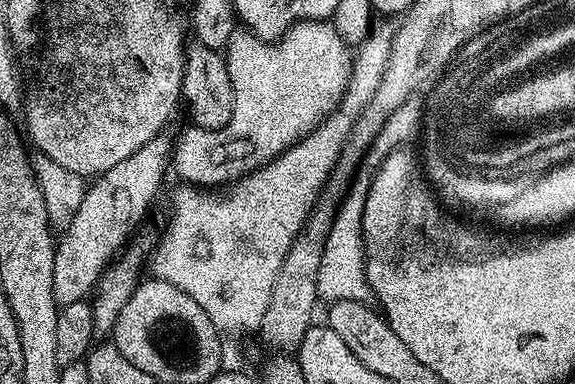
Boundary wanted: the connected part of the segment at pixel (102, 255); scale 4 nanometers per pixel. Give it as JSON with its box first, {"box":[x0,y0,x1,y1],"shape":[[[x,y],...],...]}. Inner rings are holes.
{"box":[53,133,173,307],"shape":[[[167,133],[153,137],[133,157],[125,157],[121,165],[113,165],[104,175],[98,176],[95,183],[86,188],[77,213],[66,224],[67,231],[58,236],[53,257],[53,297],[59,307],[68,307],[84,302],[94,292],[104,271],[120,254],[123,242],[135,231],[135,226],[147,215],[159,186],[163,183],[163,174],[167,171],[167,162],[173,159],[173,139]]]}

